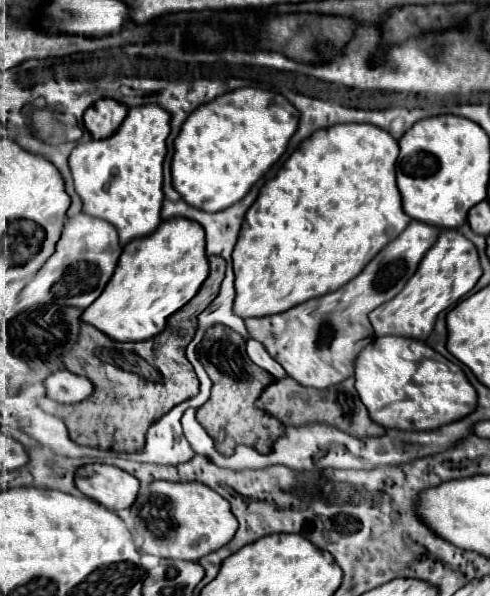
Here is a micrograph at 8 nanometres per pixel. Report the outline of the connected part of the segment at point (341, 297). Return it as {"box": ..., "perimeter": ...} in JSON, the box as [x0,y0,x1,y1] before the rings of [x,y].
{"box":[245,221,441,389],"perimeter":[[[411,221],[395,241],[379,251],[379,255],[341,289],[301,303],[279,315],[245,319],[249,337],[263,343],[267,353],[303,387],[327,389],[345,381],[353,375],[355,357],[375,339],[367,315],[381,303],[391,301],[405,287],[409,277],[417,271],[423,255],[437,241],[439,233],[441,229],[433,225]]]}

